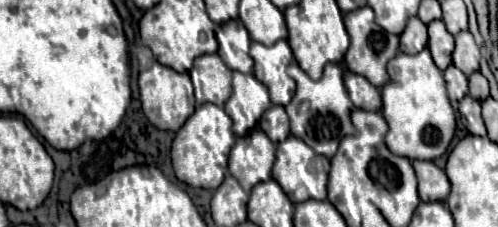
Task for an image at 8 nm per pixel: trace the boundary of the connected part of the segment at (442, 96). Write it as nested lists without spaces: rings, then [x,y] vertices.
[[[423,49],[417,55],[397,53],[387,63],[387,73],[389,73],[389,81],[381,87],[381,99],[383,99],[381,113],[389,125],[389,131],[385,135],[385,145],[395,155],[405,155],[411,161],[413,159],[437,159],[437,157],[441,157],[447,151],[447,147],[455,135],[455,111],[453,111],[449,97],[447,97],[447,91],[445,91],[443,71],[433,63],[429,49]]]

